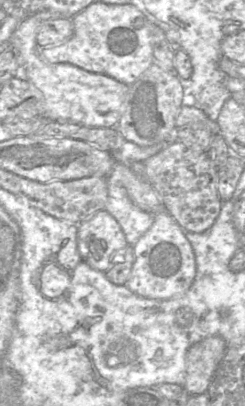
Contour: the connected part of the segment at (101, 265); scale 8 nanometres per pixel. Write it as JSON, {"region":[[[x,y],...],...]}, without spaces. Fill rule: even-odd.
{"region":[[[104,209],[78,224],[79,254],[95,270],[106,272],[127,245],[120,224]]]}

